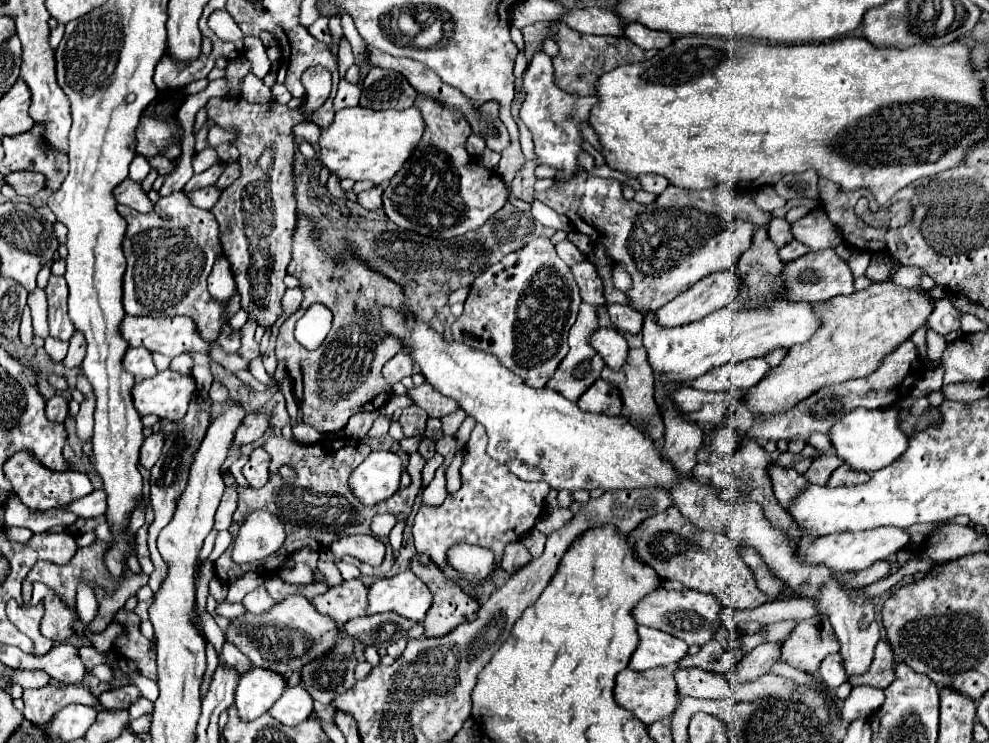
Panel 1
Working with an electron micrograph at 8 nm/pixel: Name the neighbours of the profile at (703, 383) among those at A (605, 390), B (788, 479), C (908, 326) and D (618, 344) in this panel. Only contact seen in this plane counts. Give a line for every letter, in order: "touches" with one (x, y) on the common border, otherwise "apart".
A: apart
B: apart
C: touches (759, 381)
D: apart

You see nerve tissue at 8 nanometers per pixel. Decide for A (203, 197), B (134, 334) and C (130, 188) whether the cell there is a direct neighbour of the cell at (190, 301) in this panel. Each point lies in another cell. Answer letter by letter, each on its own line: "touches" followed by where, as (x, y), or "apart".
A: touches (196, 205)
B: touches (172, 316)
C: touches (136, 209)

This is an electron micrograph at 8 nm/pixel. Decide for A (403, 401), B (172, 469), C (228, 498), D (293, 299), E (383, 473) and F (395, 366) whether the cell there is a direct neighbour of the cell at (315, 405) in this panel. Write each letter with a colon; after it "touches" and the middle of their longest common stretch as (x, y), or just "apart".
A: touches (386, 402)
B: apart
C: apart
D: touches (300, 302)
E: apart
F: touches (384, 365)

